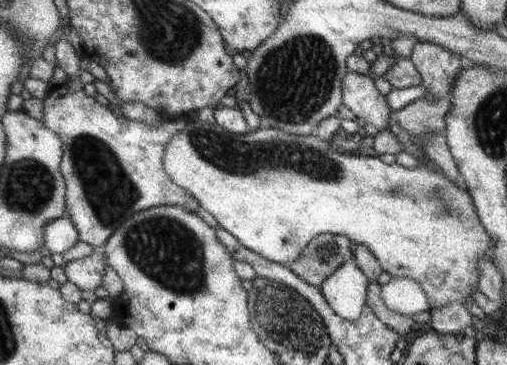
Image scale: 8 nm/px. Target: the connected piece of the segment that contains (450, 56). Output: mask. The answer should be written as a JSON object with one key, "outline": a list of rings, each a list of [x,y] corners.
{"outline":[[[419,41],[409,58],[421,75],[421,83],[427,89],[426,97],[441,99],[451,92],[465,61],[453,51],[431,41]]]}

